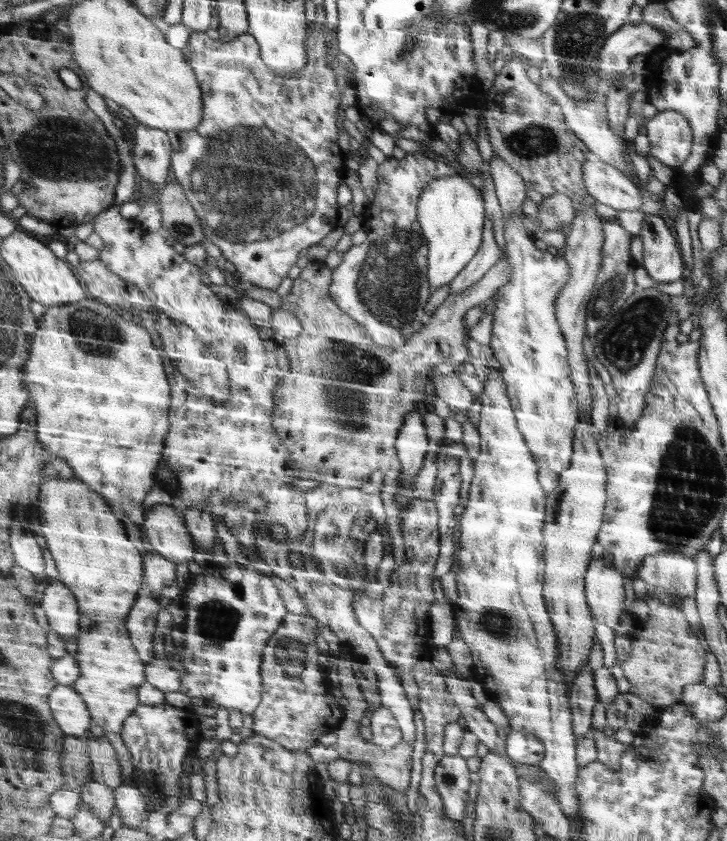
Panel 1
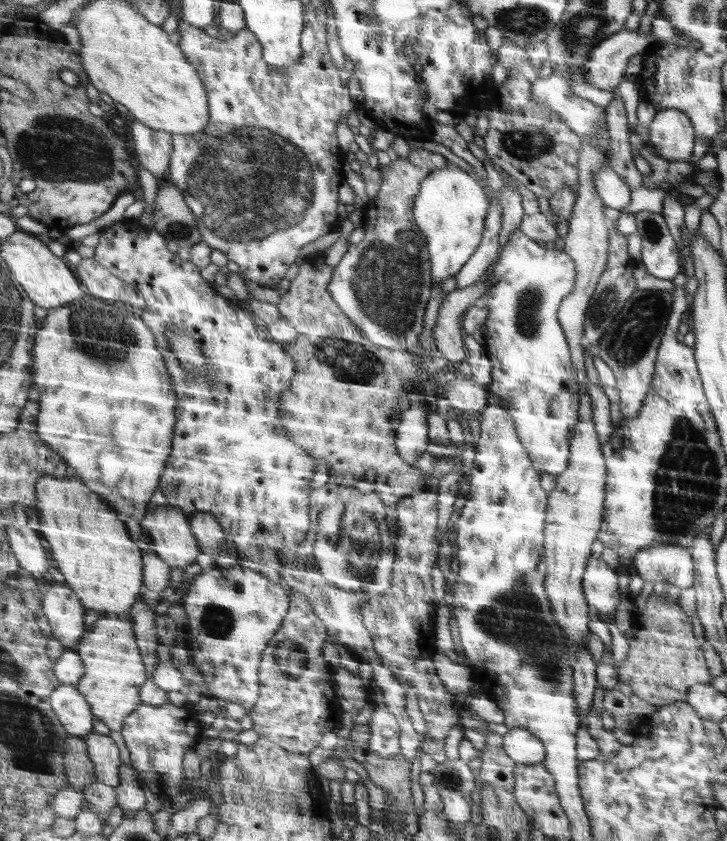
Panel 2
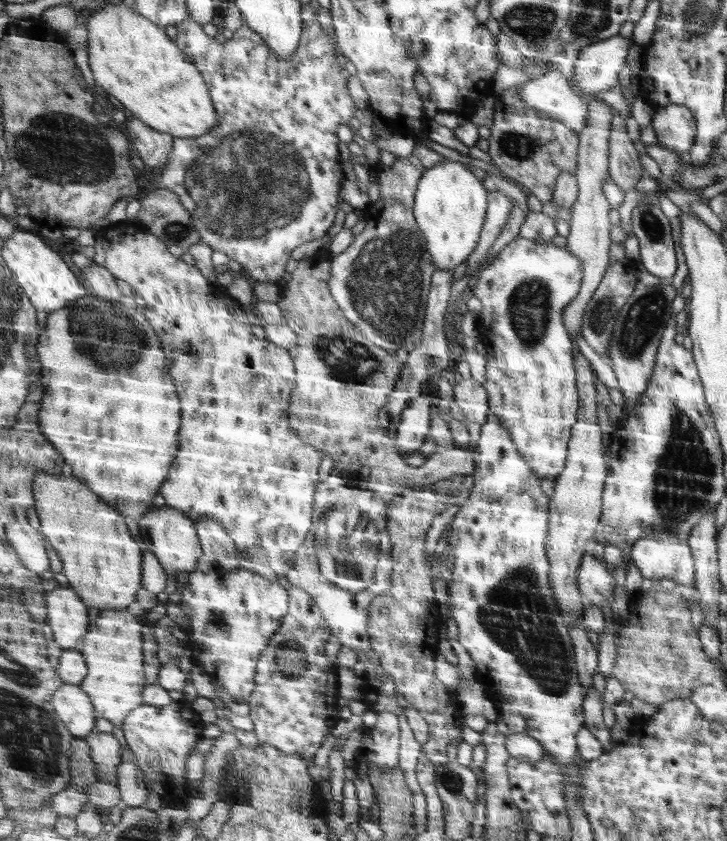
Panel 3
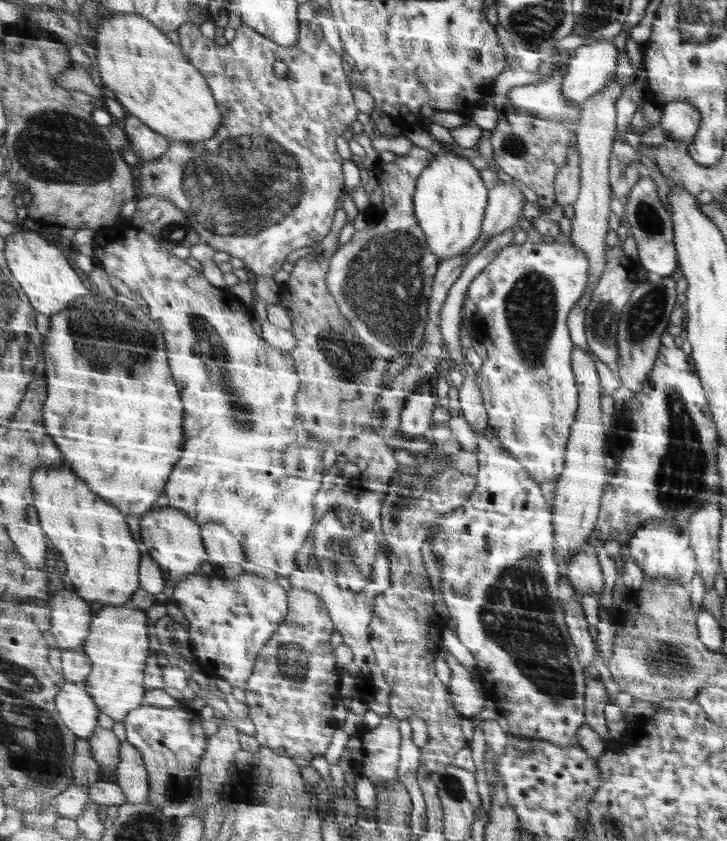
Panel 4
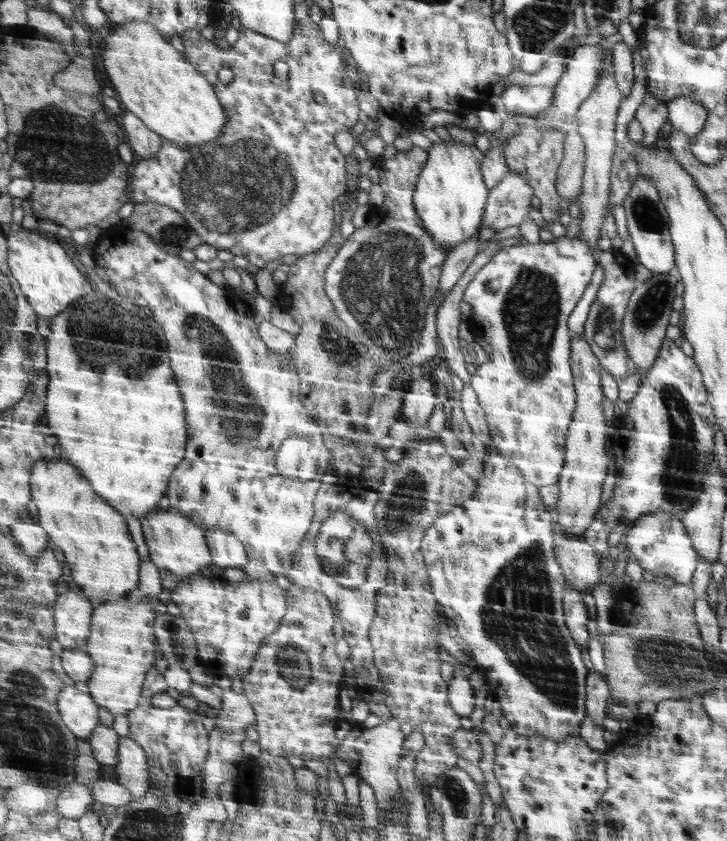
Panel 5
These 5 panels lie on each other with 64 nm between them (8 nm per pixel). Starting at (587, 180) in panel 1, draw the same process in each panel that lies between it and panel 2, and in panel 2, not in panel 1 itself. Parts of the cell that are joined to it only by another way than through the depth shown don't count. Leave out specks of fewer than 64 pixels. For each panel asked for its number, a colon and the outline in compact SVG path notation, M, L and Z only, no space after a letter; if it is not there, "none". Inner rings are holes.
2: M609 166L597 172L595 188L605 202L605 208L613 208L619 212L629 204L629 188L619 180L619 176Z

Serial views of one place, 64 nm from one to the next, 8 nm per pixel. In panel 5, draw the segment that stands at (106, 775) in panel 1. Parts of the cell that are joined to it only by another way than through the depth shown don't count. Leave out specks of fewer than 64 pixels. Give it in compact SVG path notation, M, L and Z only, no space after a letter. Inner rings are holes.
M99 726L91 738L93 758L103 766L103 768L117 768L119 766L119 748L121 748L121 736L109 728L109 726Z

